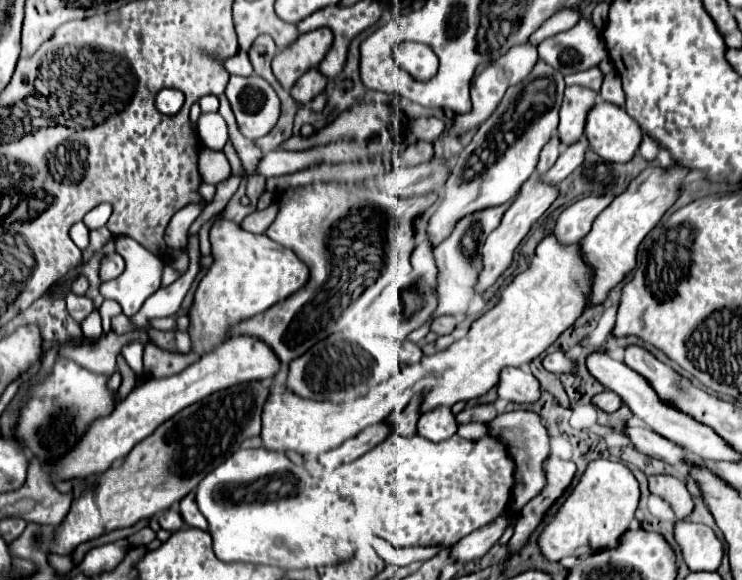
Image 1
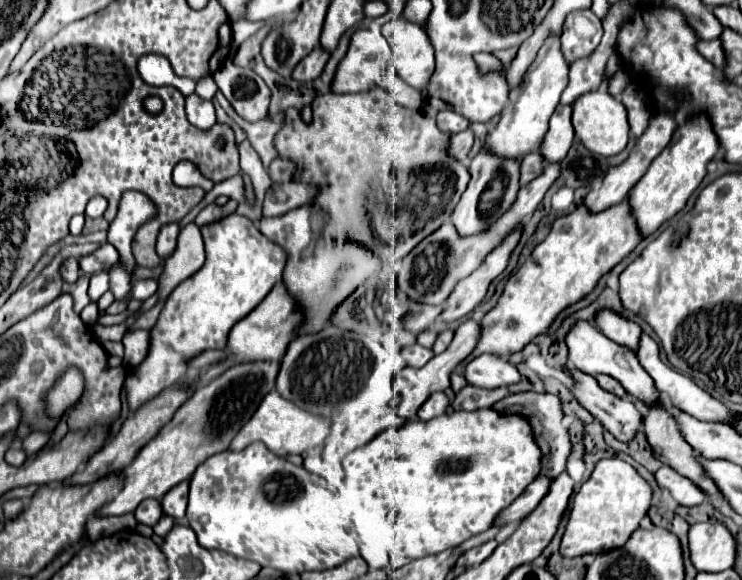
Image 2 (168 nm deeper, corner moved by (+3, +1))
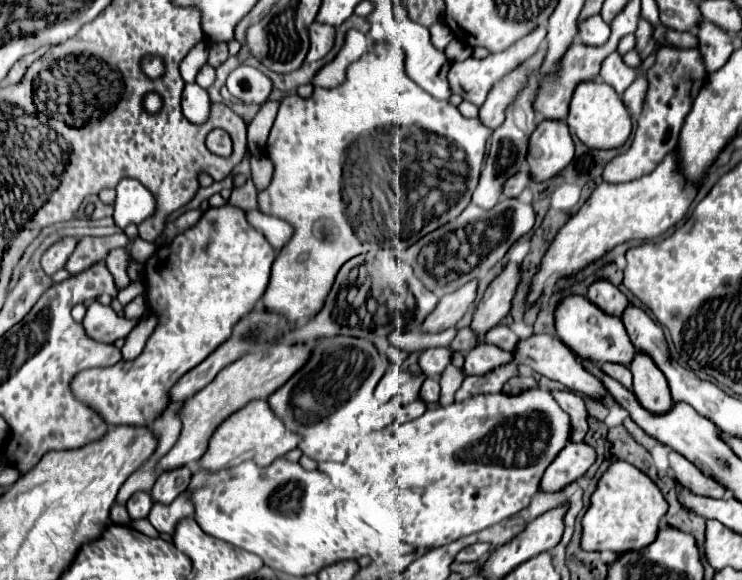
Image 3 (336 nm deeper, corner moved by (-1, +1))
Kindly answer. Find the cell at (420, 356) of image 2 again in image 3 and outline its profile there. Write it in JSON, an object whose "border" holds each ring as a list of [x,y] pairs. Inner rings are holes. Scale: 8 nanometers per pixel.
{"border":[[[428,348],[422,350],[418,356],[418,366],[422,366],[422,372],[438,378],[444,370],[444,366],[450,364],[450,350],[448,348]]]}

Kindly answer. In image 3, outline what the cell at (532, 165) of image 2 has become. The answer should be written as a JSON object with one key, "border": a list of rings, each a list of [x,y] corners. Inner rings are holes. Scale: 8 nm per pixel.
{"border":[[[520,170],[518,174],[514,174],[514,178],[510,178],[510,182],[506,182],[506,198],[520,196],[530,180],[532,180],[532,176],[528,170]]]}

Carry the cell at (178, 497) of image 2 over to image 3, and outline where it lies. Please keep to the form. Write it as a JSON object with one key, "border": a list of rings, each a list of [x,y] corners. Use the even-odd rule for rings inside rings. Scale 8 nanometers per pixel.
{"border":[[[188,466],[182,470],[170,470],[170,474],[162,474],[162,478],[158,478],[152,488],[154,502],[172,504],[188,488],[190,476],[192,472]]]}

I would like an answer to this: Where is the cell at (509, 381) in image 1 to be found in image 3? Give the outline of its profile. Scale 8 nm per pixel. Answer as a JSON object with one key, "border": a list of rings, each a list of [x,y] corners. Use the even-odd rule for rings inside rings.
{"border":[[[478,344],[470,352],[466,352],[464,374],[466,376],[484,376],[508,362],[514,360],[512,352],[506,352],[492,344]]]}

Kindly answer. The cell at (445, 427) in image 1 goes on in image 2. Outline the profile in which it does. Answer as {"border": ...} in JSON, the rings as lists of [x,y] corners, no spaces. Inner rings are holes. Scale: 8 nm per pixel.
{"border":[[[438,392],[438,394],[430,394],[430,398],[420,406],[420,410],[418,410],[418,418],[420,420],[430,420],[430,418],[436,418],[436,416],[440,416],[440,414],[444,414],[446,412],[446,408],[448,408],[448,398],[446,398],[446,394],[444,392]]]}

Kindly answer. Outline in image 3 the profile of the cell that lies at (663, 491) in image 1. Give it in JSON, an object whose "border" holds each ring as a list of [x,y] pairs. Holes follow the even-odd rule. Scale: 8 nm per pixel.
{"border":[[[670,452],[668,462],[670,462],[670,468],[676,474],[676,482],[680,486],[684,486],[686,490],[690,490],[692,494],[696,494],[696,496],[700,494],[700,496],[706,496],[706,498],[722,498],[724,496],[726,488],[722,488],[718,482],[714,482],[712,478],[698,472],[692,462],[682,458],[682,454]]]}

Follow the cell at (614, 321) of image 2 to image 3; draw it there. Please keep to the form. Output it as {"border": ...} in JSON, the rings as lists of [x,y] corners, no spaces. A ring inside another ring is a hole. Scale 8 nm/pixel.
{"border":[[[600,280],[600,282],[594,282],[588,290],[588,298],[590,302],[594,302],[602,312],[610,314],[610,316],[616,316],[616,318],[622,318],[624,310],[628,308],[628,300],[626,296],[610,282],[606,280]]]}

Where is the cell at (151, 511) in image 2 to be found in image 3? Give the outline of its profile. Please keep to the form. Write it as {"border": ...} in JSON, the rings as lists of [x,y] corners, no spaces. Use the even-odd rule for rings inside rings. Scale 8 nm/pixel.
{"border":[[[140,490],[126,502],[126,508],[128,508],[128,514],[132,520],[142,520],[142,518],[148,518],[152,504],[154,504],[154,500],[152,500],[150,492]]]}

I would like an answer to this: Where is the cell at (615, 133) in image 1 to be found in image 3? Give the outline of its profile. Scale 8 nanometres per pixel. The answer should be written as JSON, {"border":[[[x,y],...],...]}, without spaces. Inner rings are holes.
{"border":[[[586,82],[586,86],[578,86],[570,102],[570,114],[566,122],[580,138],[580,142],[584,142],[588,148],[598,148],[598,150],[620,148],[632,132],[632,122],[622,98],[614,92],[612,86],[604,82]]]}

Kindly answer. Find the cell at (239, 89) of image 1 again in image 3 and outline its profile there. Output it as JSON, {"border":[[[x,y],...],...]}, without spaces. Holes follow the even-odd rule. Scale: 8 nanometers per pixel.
{"border":[[[240,64],[236,70],[230,72],[226,80],[226,88],[230,94],[244,104],[264,104],[272,92],[272,82],[260,70]]]}

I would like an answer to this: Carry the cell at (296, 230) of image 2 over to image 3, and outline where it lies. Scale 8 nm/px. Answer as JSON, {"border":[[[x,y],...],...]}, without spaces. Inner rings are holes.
{"border":[[[252,210],[252,212],[246,212],[248,216],[248,222],[256,226],[256,230],[260,230],[266,240],[276,248],[276,250],[282,250],[288,240],[294,236],[294,228],[290,222],[282,220],[282,218],[276,218],[276,216],[270,216],[270,214],[262,214],[258,210]]]}

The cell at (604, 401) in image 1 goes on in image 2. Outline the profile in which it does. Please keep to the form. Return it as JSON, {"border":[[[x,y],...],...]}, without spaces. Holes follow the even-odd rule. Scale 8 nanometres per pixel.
{"border":[[[598,374],[596,380],[598,380],[598,384],[600,384],[604,390],[610,390],[612,394],[616,394],[616,396],[620,396],[620,398],[626,398],[626,396],[628,396],[626,390],[622,390],[622,384],[620,384],[616,378],[610,378],[610,376],[606,376],[606,374]]]}

